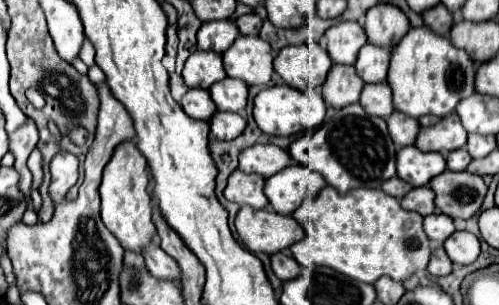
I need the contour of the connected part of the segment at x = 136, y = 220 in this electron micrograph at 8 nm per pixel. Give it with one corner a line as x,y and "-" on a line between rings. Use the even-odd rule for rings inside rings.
132,139
120,143
110,161
104,167
104,177
102,177
102,185
100,185
100,197
102,197
102,221
104,225
116,235
116,239
120,239
124,249
132,249
132,251
142,251
142,247
146,247
156,233
156,227
152,223
152,197
148,193
148,165
144,155
138,151
136,143

